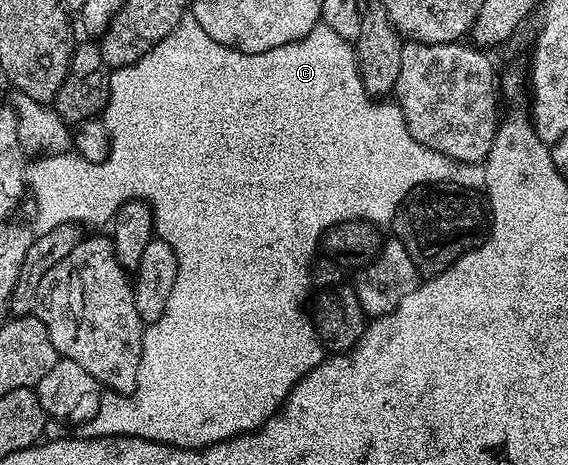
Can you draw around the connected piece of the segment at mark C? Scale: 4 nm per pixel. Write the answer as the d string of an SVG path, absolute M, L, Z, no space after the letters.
M191 17L179 23L174 29L174 33L170 33L170 37L166 37L162 41L158 41L158 45L154 45L152 51L147 51L141 59L134 61L134 65L126 65L125 67L115 68L108 76L108 104L103 109L102 118L106 129L110 133L110 153L100 163L94 161L86 161L81 155L75 153L65 153L62 155L46 155L36 157L25 166L24 181L30 195L36 198L36 216L33 217L30 227L36 235L45 235L50 233L52 229L58 229L65 225L83 225L88 229L100 229L100 226L111 224L112 218L118 213L118 209L122 205L126 205L131 199L143 199L149 207L152 208L152 216L154 217L154 225L156 226L155 234L159 238L164 239L167 245L170 245L177 255L177 279L174 281L174 287L170 289L169 300L166 301L164 312L158 321L147 324L144 328L144 340L142 341L142 361L138 365L138 381L136 388L131 395L120 395L117 391L108 391L101 394L100 404L94 413L94 417L83 424L82 431L85 436L102 439L113 435L129 435L130 437L138 437L139 439L149 439L155 443L165 443L171 447L190 447L199 449L201 447L209 447L215 443L224 443L228 439L233 439L239 435L247 435L250 431L257 431L271 415L276 414L284 405L284 400L291 394L296 382L302 377L306 377L306 373L310 373L320 364L326 357L326 348L320 341L320 334L316 332L316 324L312 322L309 312L306 310L306 304L309 302L308 290L313 290L312 272L314 270L314 260L318 255L318 248L321 246L324 233L339 223L349 223L350 221L366 221L367 223L375 223L377 225L391 224L392 219L396 216L396 210L399 209L401 201L408 196L417 187L425 185L447 185L453 183L459 187L471 187L473 189L483 188L486 181L486 169L484 163L460 163L456 159L446 157L442 153L438 153L434 149L430 149L426 145L419 143L410 133L410 129L404 120L404 114L401 113L399 106L392 101L381 101L379 98L368 94L368 90L362 83L360 70L356 64L356 53L353 44L349 40L338 37L338 33L334 33L334 29L330 29L325 23L317 23L314 29L310 29L310 33L306 33L306 37L302 37L298 41L290 41L290 45L278 45L278 49L270 49L266 53L242 53L230 49L226 45L218 45L218 41L214 41L214 37L210 37L210 33L206 33L206 29L202 29L202 25L198 25L198 21Z

